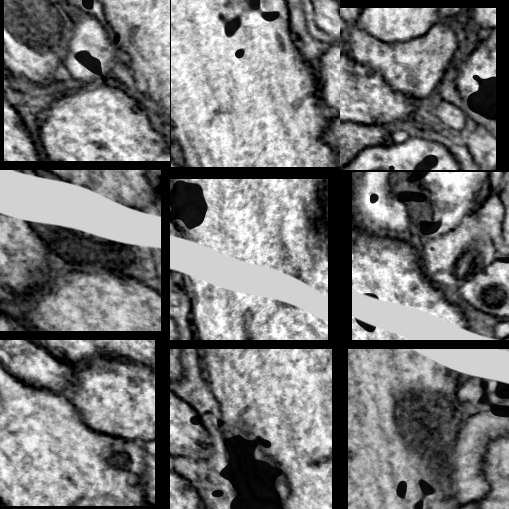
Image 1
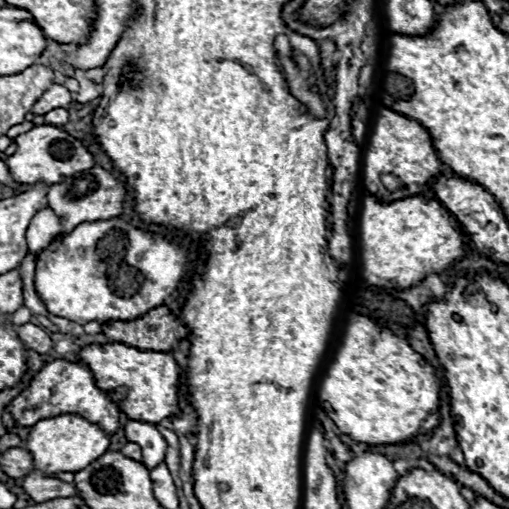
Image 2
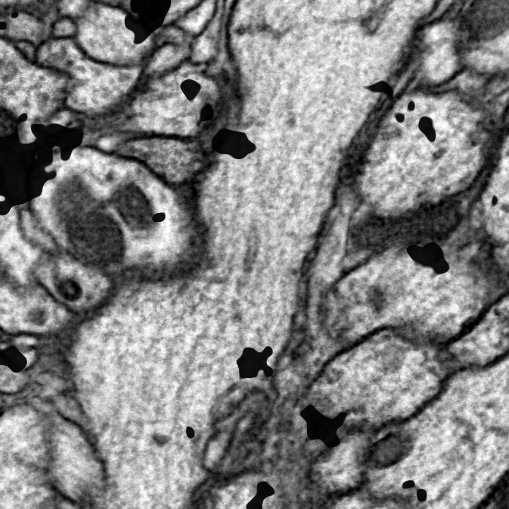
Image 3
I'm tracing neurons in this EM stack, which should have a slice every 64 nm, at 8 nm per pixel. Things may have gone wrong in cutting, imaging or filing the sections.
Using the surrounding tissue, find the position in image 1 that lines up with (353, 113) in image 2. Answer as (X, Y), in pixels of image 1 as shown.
(202, 431)

